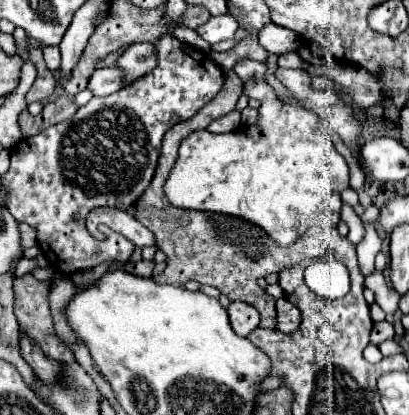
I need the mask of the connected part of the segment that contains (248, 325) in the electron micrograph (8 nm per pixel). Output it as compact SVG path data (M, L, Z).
M232 301L228 307L228 315L230 315L230 325L232 325L234 333L240 337L246 337L260 323L258 311L244 301Z

